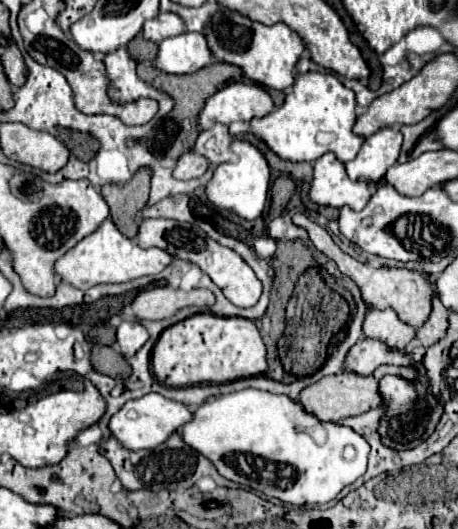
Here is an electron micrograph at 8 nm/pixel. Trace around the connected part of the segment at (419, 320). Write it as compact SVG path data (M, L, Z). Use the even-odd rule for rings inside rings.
M295 214L293 218L293 224L303 228L311 242L315 244L315 248L319 252L323 252L327 258L335 260L337 268L341 270L341 274L349 276L361 290L361 298L363 302L369 306L369 308L379 308L379 310L385 310L385 308L391 308L397 312L399 320L413 326L413 328L421 328L425 324L425 320L429 318L431 314L431 296L433 296L433 284L427 280L425 274L421 272L413 272L413 270L407 270L407 268L369 268L361 262L357 262L355 258L343 254L339 250L339 246L331 240L331 236L327 234L325 228L317 226L315 222L311 222L305 214Z

